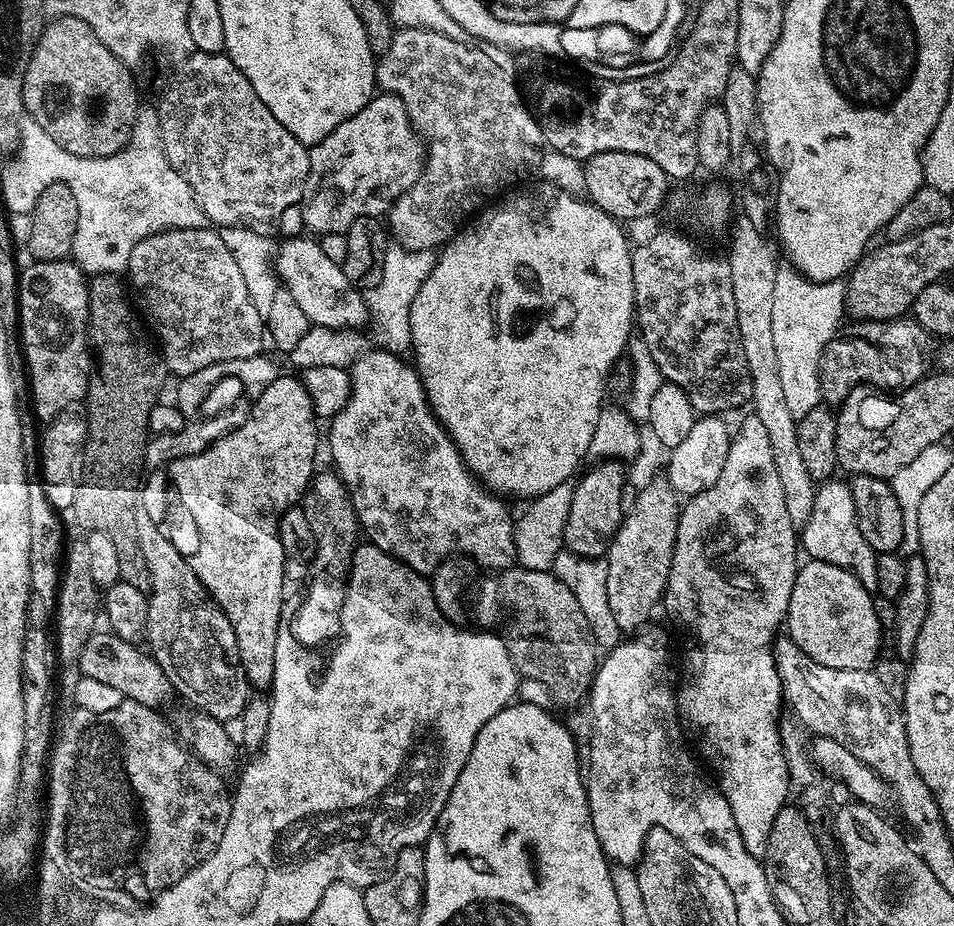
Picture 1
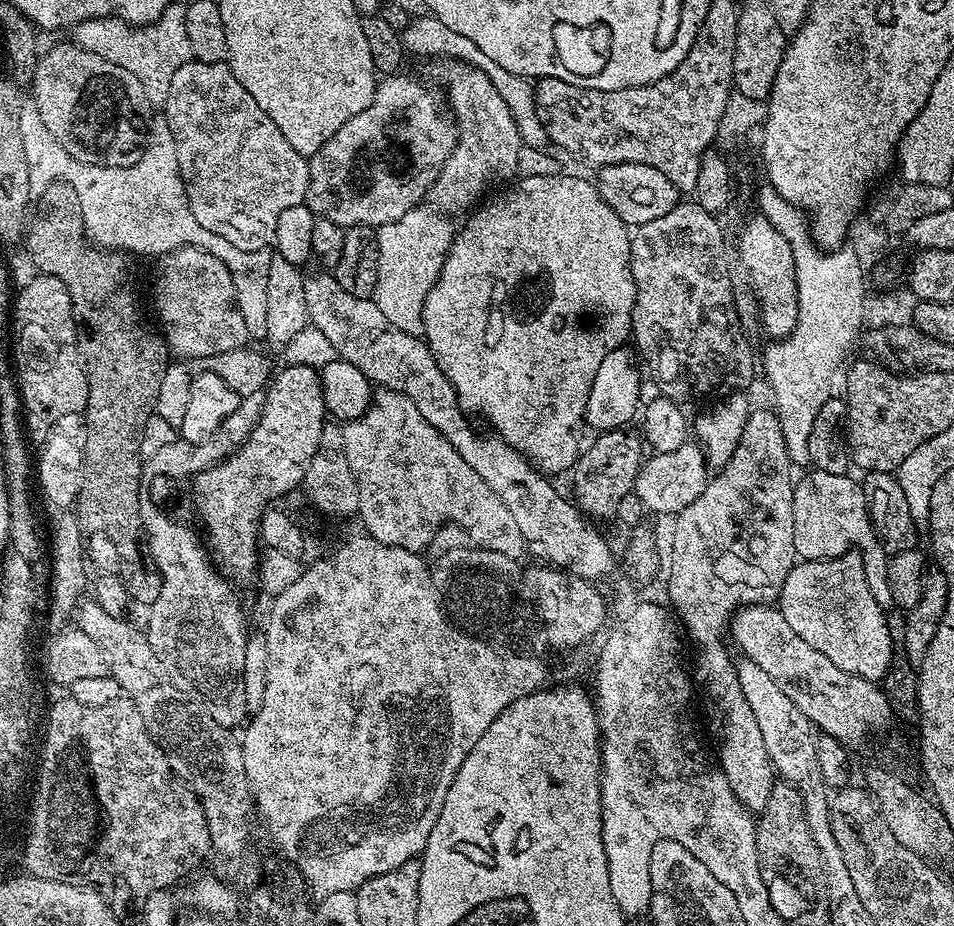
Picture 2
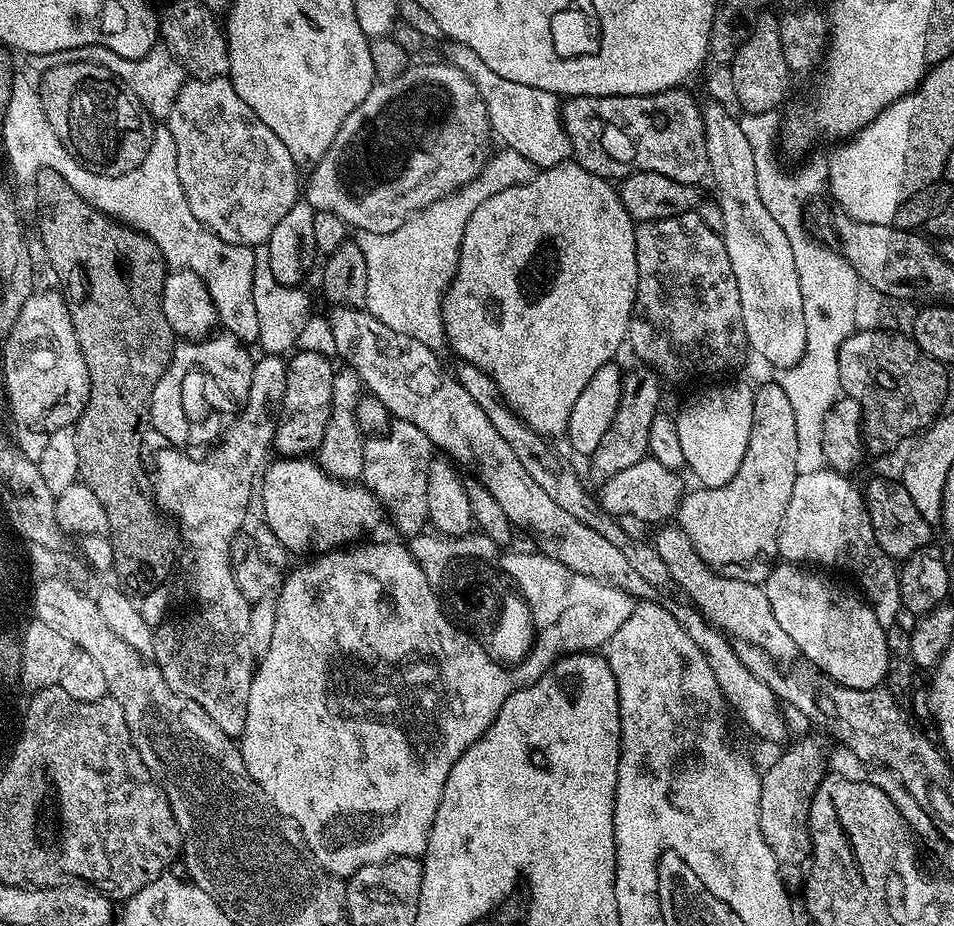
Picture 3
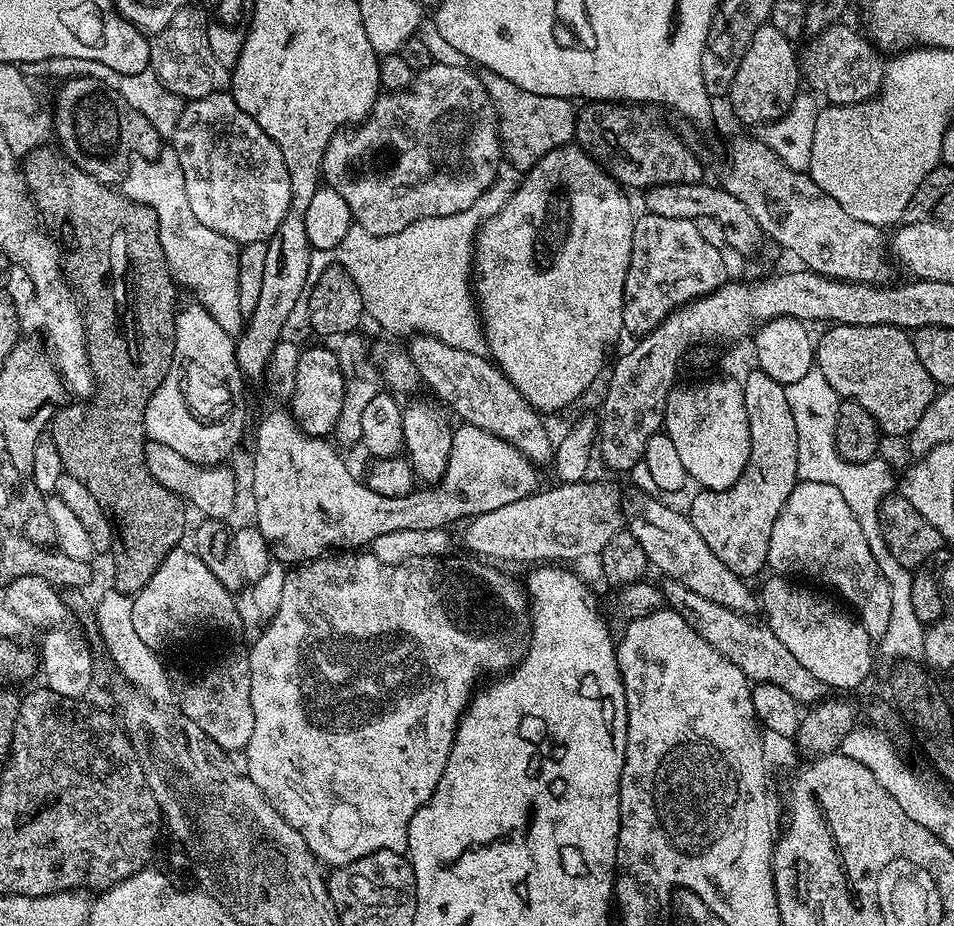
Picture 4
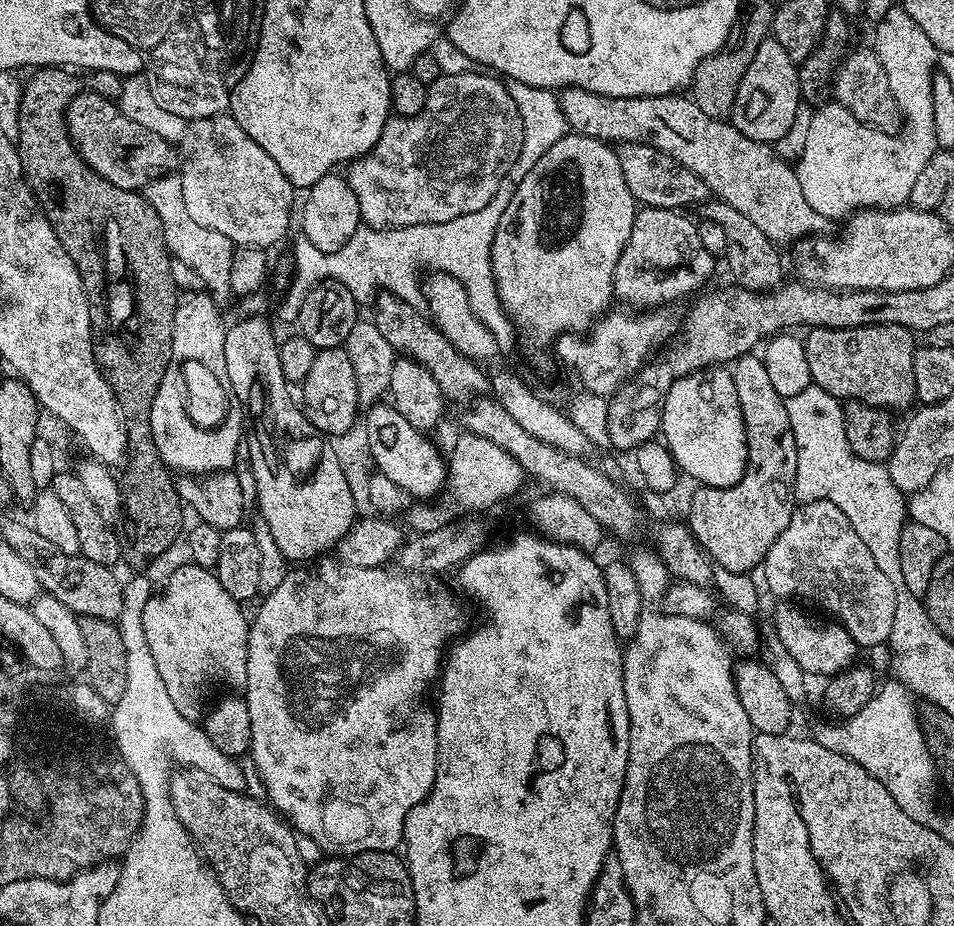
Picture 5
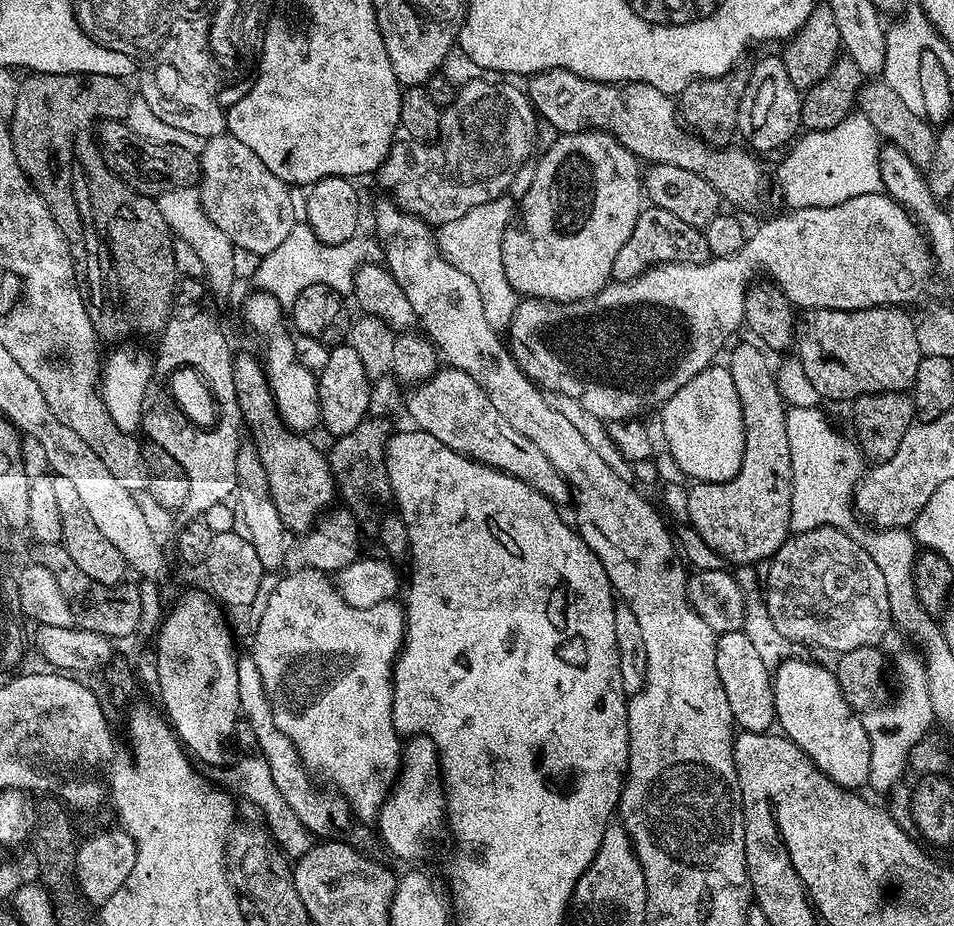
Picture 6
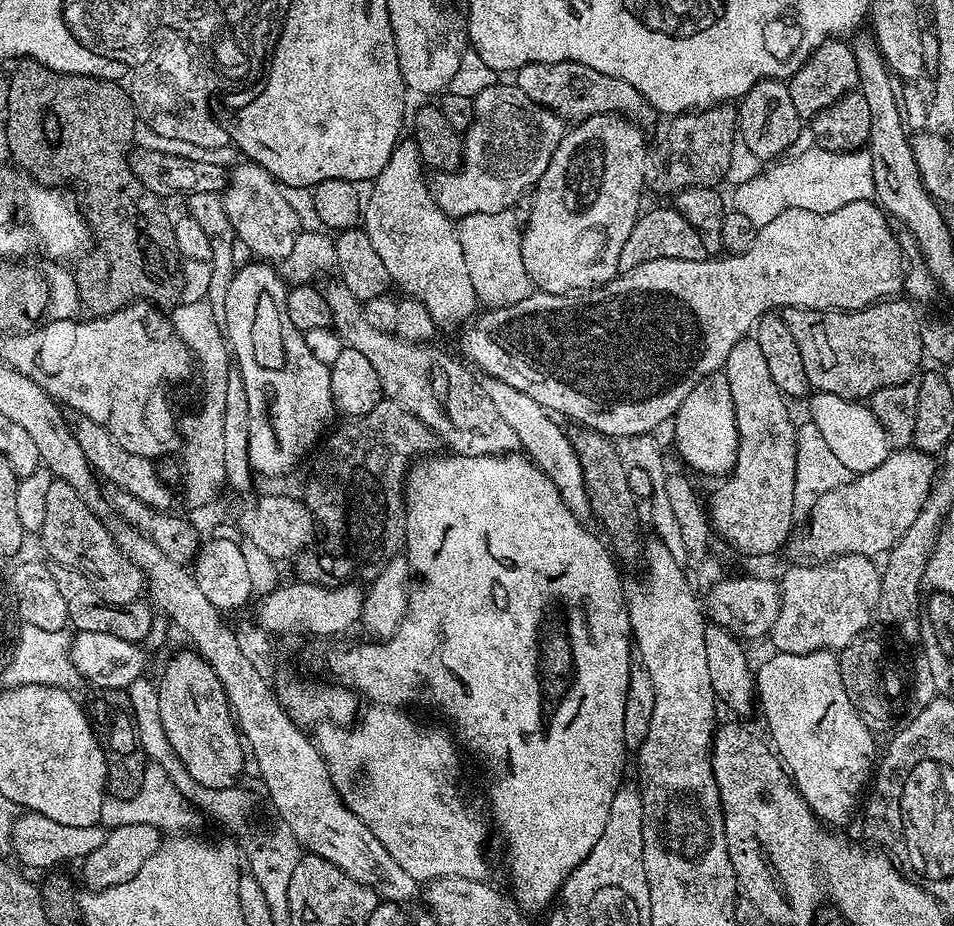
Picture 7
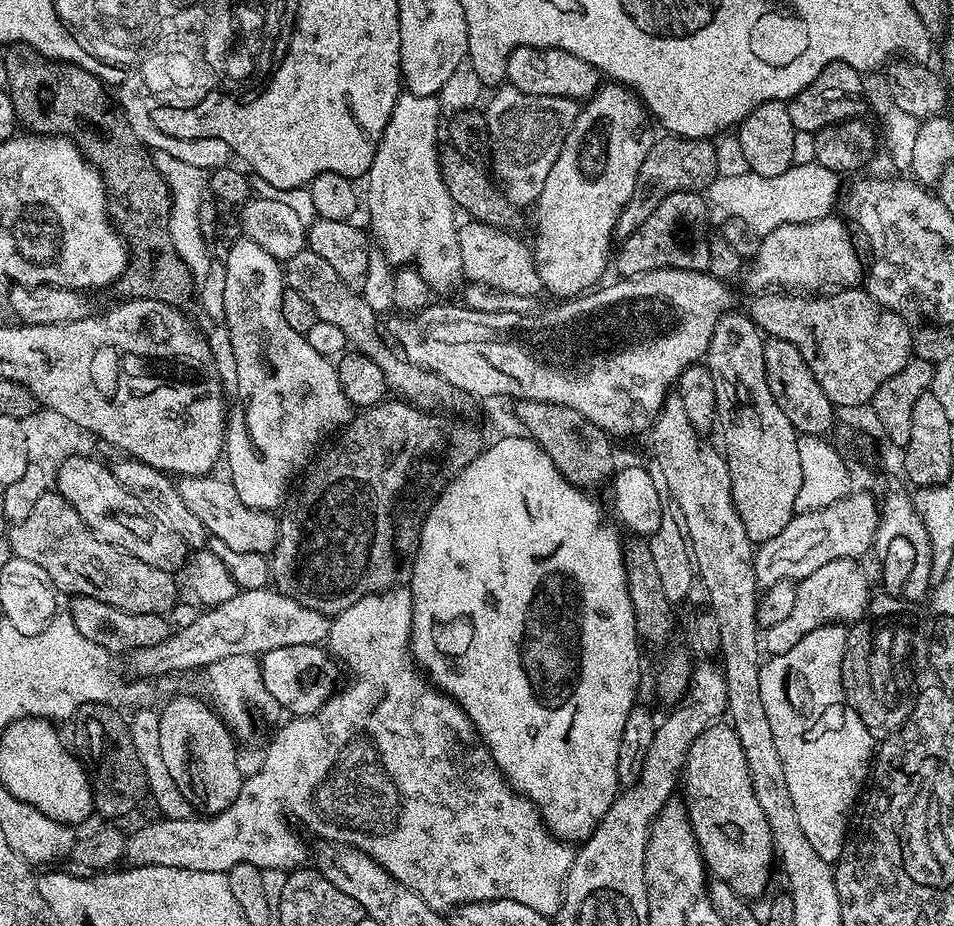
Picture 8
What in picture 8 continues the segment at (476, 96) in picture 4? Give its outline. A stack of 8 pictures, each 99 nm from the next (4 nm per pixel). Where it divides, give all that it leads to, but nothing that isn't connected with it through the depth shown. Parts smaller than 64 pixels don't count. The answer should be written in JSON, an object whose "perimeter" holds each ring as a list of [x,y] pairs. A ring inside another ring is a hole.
{"perimeter":[[[500,86],[493,94],[492,101],[486,107],[491,171],[502,185],[504,197],[517,209],[524,210],[527,204],[528,207],[535,205],[542,194],[546,177],[554,162],[558,162],[558,154],[562,154],[562,146],[580,109],[581,105],[570,98],[522,94],[522,90],[511,86]]]}

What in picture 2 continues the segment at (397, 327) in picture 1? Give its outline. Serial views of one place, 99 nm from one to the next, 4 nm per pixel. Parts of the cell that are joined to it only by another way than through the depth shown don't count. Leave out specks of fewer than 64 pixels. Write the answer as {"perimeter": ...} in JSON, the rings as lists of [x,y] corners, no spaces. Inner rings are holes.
{"perimeter":[[[417,206],[402,214],[398,222],[390,222],[376,229],[378,282],[374,286],[371,299],[375,300],[378,310],[382,310],[382,314],[386,314],[386,318],[390,318],[394,326],[398,326],[398,330],[411,336],[420,336],[424,331],[422,306],[452,245],[454,224],[452,228],[448,220],[451,219],[447,215],[431,207]]]}

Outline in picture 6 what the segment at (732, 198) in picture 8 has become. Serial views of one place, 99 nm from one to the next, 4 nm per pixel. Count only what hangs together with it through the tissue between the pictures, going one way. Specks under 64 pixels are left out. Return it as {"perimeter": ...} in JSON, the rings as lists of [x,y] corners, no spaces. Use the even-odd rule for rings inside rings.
{"perimeter":[[[862,115],[847,116],[830,130],[805,131],[787,149],[788,157],[776,172],[780,192],[788,203],[785,205],[789,209],[825,208],[846,202],[846,198],[858,198],[858,194],[881,191],[881,147],[881,137],[876,135],[872,123]]]}

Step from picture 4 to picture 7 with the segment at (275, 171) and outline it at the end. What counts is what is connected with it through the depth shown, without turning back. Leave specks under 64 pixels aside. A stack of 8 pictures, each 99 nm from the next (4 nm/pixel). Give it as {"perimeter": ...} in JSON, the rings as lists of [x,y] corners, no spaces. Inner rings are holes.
{"perimeter":[[[240,162],[231,169],[222,193],[226,218],[230,218],[236,238],[246,242],[253,257],[264,262],[283,262],[302,231],[300,216],[283,191],[285,189],[262,166]]]}

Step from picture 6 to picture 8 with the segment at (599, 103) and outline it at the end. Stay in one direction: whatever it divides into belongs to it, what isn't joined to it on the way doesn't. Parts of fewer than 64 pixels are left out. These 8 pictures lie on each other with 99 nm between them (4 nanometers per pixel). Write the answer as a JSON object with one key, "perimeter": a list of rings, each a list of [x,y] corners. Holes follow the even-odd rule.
{"perimeter":[[[515,48],[507,53],[504,65],[508,75],[507,83],[522,90],[522,94],[561,96],[587,102],[602,86],[602,73],[597,68],[590,66],[590,62],[582,62],[582,58],[574,58],[574,54],[561,48]]]}

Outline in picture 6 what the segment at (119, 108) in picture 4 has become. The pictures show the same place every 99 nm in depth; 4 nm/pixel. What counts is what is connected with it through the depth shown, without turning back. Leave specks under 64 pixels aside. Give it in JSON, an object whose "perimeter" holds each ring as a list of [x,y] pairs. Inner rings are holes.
{"perimeter":[[[106,120],[99,125],[98,140],[104,162],[108,169],[121,176],[136,191],[145,194],[159,194],[175,188],[187,188],[200,179],[200,158],[197,153],[182,150],[182,146],[155,144],[134,134],[124,120]]]}

